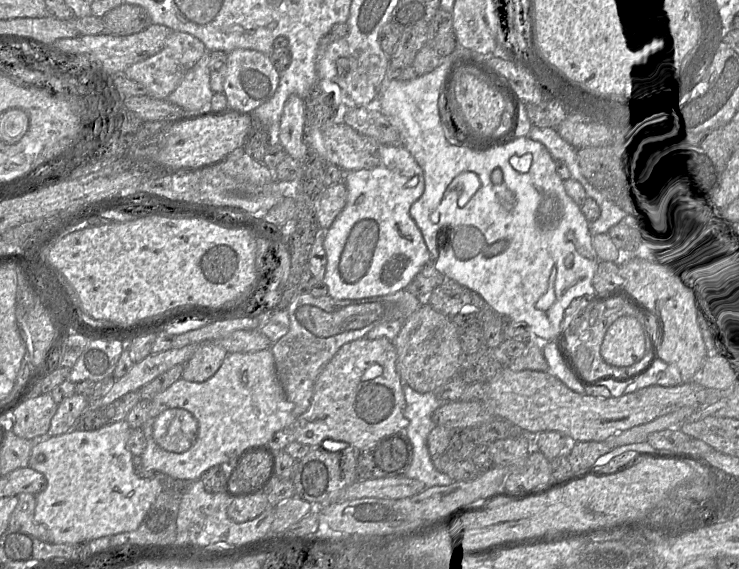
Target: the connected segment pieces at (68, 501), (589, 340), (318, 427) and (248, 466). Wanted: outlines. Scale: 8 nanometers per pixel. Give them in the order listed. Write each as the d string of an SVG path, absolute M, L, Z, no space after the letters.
M121 420L96 430L72 429L58 436L46 436L35 441L29 459L29 467L46 478L46 488L36 495L35 520L51 534L51 543L77 544L130 532L139 527L162 485L157 479L139 477L134 469L133 455L127 448L131 428Z
M625 296L603 301L593 301L583 309L582 315L578 317L576 325L568 335L568 345L577 360L581 372L587 379L596 379L604 375L612 375L614 377L627 376L642 370L655 361L655 359L650 362L641 360L629 367L618 367L608 363L604 359L602 346L609 328L617 319L628 314L641 314L642 317L647 315L644 310L635 306Z
M364 337L343 345L327 363L316 379L309 408L289 429L295 441L311 447L331 439L364 450L388 435L405 431L409 424L405 406L394 342Z
M264 451L241 455L229 478L228 490L238 493L259 490L269 483L274 475L274 469L274 458Z

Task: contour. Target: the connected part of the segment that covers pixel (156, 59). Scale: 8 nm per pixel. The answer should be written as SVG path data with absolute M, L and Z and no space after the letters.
M171 32L164 47L155 55L132 64L124 74L138 83L143 84L148 95L157 99L167 99L175 90L184 75L195 66L205 53L206 47L202 41L185 32Z

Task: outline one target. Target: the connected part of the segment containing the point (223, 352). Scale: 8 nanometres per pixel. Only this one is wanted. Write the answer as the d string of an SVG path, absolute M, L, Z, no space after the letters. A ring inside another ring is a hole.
M203 342L203 343L191 343L200 344L193 356L184 363L184 369L181 378L193 382L204 382L212 377L220 368L224 358L227 356L227 350L218 343Z

